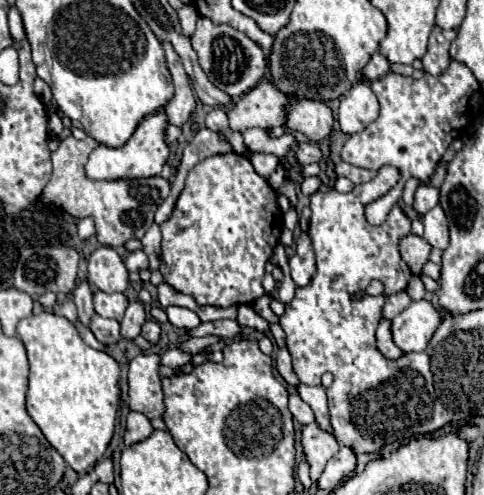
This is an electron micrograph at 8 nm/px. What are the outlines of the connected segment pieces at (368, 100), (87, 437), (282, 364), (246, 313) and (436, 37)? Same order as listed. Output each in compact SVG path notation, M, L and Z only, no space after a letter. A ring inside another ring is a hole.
M356 83L340 101L338 123L344 135L366 129L378 117L378 99L370 89L370 83Z
M42 311L38 315L32 315L20 321L20 325L16 327L16 335L24 343L28 351L28 361L30 361L26 411L32 417L32 421L40 427L48 443L64 457L64 461L78 475L84 475L90 467L96 465L96 461L104 457L106 447L110 445L118 403L120 403L120 391L118 391L120 367L114 361L114 357L110 357L108 353L96 351L90 345L86 345L78 335L76 327L66 317L60 317L48 311Z
M282 347L282 349L278 351L278 355L276 355L276 367L278 367L278 373L284 377L284 381L286 381L288 385L298 385L298 383L300 383L298 377L296 377L296 373L294 373L294 369L292 369L290 353L288 353L286 347Z
M242 305L240 309L238 309L238 319L236 319L242 327L254 327L254 329L258 329L258 331L268 331L270 327L268 327L268 321L266 319L262 319L256 311L254 311L254 307L252 305Z
M434 27L434 31L430 33L430 41L428 41L428 53L422 57L424 63L424 71L438 77L440 73L444 73L444 69L450 65L450 43L456 39L456 31L454 29L440 29Z

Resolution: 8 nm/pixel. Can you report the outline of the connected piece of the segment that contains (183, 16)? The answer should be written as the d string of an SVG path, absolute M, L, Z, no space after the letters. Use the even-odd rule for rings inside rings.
M182 7L182 9L178 11L178 17L180 17L180 23L182 23L182 31L184 31L184 35L190 37L190 35L194 33L196 19L198 19L196 9L192 9L192 7Z

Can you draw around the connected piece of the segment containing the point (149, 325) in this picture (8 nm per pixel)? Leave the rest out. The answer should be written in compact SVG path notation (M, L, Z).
M154 319L146 321L142 325L142 337L148 339L150 343L158 343L158 339L160 339L160 325L158 325L158 321L154 321Z

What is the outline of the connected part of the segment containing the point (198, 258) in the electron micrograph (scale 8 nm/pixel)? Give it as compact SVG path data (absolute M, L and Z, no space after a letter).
M238 153L208 157L188 173L172 217L160 225L160 273L168 285L192 295L198 305L254 303L264 295L264 265L282 227L276 191L254 171L250 159Z

